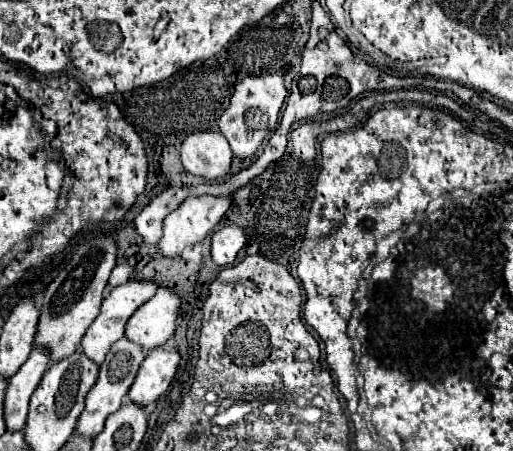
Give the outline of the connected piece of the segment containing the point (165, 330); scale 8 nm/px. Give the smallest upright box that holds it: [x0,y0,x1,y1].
[126,286,182,350]

